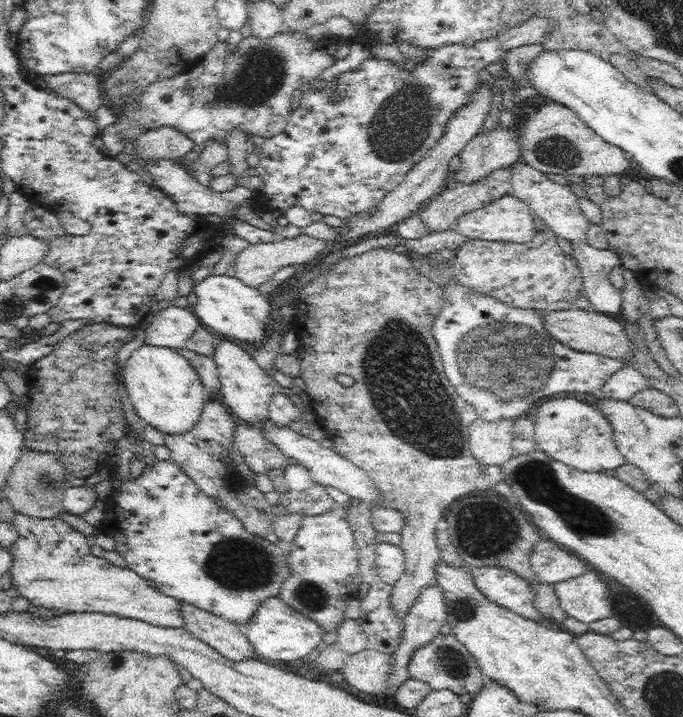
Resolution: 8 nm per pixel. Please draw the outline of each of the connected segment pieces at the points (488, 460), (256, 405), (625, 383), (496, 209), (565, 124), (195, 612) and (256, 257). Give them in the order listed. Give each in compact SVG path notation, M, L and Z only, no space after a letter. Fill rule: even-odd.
M511 418L474 420L470 424L470 450L482 466L502 466L512 458L513 426Z
M221 337L214 348L213 359L218 369L218 379L220 379L221 388L219 389L224 398L224 404L230 408L238 422L262 424L269 422L269 404L274 395L285 393L299 394L306 389L304 380L301 377L293 378L293 388L284 388L279 382L262 368L254 357L238 344L235 344L229 338Z
M626 364L608 377L600 394L614 400L628 401L637 392L646 388L649 388L649 384L645 376L636 367Z
M511 194L502 196L485 208L468 212L460 218L455 227L468 239L505 240L506 242L528 242L537 232L528 204Z
M552 101L538 108L521 125L520 159L540 172L551 172L564 176L610 176L619 175L630 166L618 146L609 144L597 136L576 112L566 105Z
M180 601L184 628L230 660L240 662L255 658L255 652L245 636L244 629L229 619Z
M304 234L283 239L279 242L262 242L260 244L249 244L234 260L234 277L242 283L258 289L260 285L268 283L273 276L283 267L291 266L294 264L302 264L303 262L312 261L320 251L332 242L324 243L320 239L316 239Z

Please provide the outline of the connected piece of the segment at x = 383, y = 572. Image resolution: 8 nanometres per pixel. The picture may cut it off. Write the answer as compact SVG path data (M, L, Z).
M379 542L375 543L375 551L375 560L380 578L393 587L405 569L405 556L402 547Z

